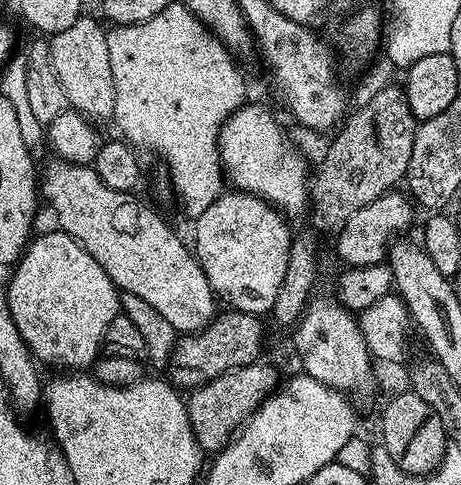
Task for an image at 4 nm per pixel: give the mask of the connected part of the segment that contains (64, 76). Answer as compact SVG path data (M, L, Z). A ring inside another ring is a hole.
M79 17L65 31L50 35L49 41L53 68L57 68L57 80L61 80L61 88L65 88L68 107L98 120L110 119L115 113L115 85L113 68L109 64L107 30L104 23L96 18Z

